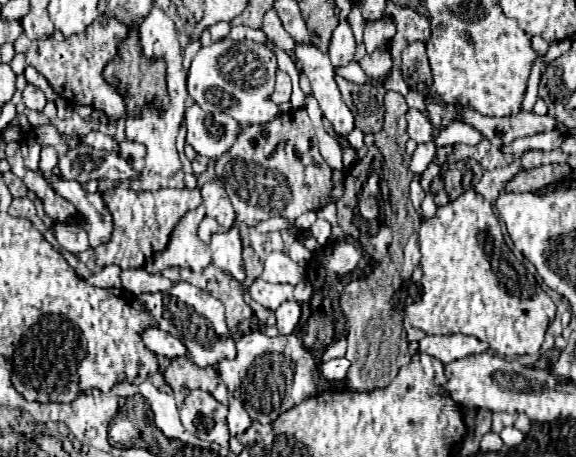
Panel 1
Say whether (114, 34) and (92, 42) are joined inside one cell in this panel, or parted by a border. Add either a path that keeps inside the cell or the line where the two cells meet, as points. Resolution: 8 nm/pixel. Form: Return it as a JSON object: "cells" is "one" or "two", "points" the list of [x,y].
{"cells":"one","points":[[103,38]]}

